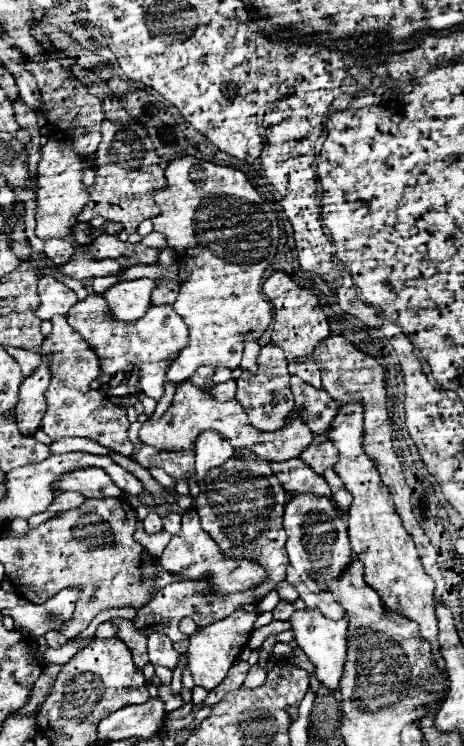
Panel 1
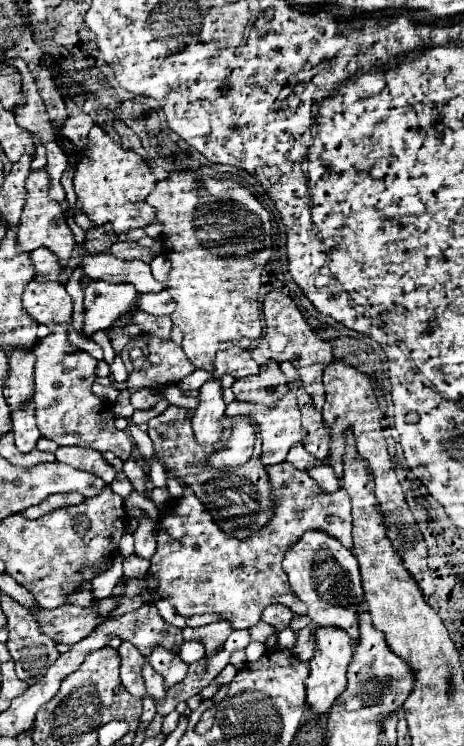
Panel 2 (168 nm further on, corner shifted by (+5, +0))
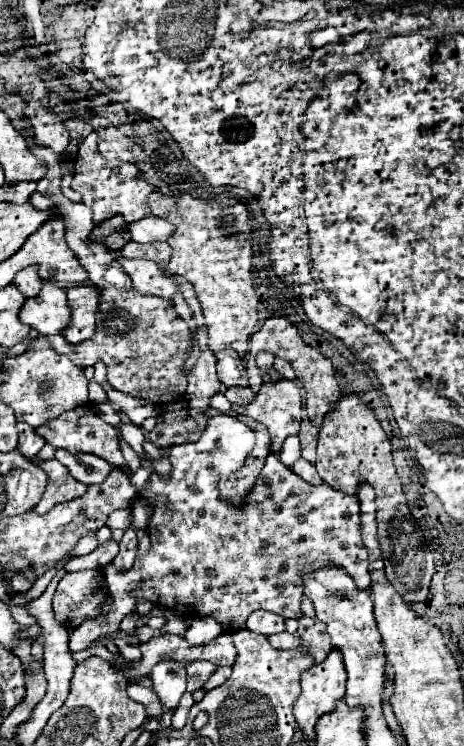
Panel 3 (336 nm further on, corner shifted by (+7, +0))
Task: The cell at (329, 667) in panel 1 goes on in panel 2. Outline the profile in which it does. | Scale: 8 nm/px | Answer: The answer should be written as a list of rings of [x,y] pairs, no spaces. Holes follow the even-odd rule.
[[[318,627],[314,631],[314,657],[310,659],[310,675],[306,679],[306,701],[308,705],[318,713],[326,713],[334,699],[346,689],[346,669],[348,663],[352,659],[352,639],[348,633],[344,633],[344,629],[338,627]]]

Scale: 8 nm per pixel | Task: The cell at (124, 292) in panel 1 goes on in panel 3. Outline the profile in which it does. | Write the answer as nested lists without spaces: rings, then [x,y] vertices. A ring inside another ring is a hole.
[[[74,287],[68,289],[68,307],[72,311],[70,325],[62,331],[62,337],[76,345],[92,337],[96,329],[96,305],[100,291],[94,287]]]

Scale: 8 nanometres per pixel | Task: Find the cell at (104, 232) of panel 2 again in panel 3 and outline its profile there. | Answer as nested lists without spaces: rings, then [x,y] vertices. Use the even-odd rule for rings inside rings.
[[[120,215],[96,225],[96,229],[90,235],[92,241],[106,245],[112,251],[120,251],[128,241],[130,241],[130,231],[128,231],[128,223],[124,219],[120,219]]]

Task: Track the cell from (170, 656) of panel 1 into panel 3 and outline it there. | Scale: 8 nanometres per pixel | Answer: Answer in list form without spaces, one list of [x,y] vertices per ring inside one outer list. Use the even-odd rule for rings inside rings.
[[[162,661],[152,669],[150,675],[154,683],[154,693],[166,709],[176,709],[180,697],[186,691],[186,669],[176,665],[176,661]]]

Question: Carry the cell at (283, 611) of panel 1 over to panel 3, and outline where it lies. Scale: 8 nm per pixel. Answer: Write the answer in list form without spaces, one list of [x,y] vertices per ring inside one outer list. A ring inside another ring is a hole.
[[[260,611],[260,613],[252,613],[252,617],[248,617],[246,629],[268,637],[274,633],[282,633],[286,627],[284,627],[284,617],[268,613],[268,611]]]

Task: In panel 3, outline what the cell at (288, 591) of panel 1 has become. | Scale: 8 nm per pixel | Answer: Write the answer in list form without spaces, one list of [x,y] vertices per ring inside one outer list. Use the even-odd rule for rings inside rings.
[[[216,415],[208,417],[206,429],[196,443],[172,445],[168,449],[168,459],[172,463],[170,475],[164,477],[152,473],[140,491],[154,509],[148,521],[150,551],[144,557],[138,557],[128,571],[118,571],[112,563],[106,565],[112,609],[102,618],[87,619],[70,633],[69,649],[72,652],[87,649],[96,639],[116,633],[120,629],[120,621],[136,611],[138,599],[160,603],[160,607],[174,609],[182,616],[214,616],[226,631],[238,631],[246,623],[248,615],[258,609],[266,609],[282,617],[300,617],[300,601],[304,593],[302,577],[314,569],[334,565],[354,579],[356,589],[372,587],[368,551],[360,533],[360,503],[356,497],[334,491],[328,485],[312,487],[272,455],[266,459],[263,471],[250,495],[242,499],[240,507],[220,499],[218,477],[222,477],[224,471],[238,471],[252,445],[254,431],[250,427],[234,415]]]

